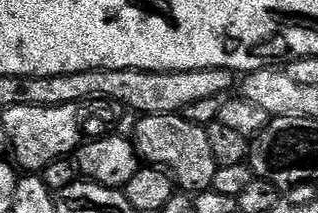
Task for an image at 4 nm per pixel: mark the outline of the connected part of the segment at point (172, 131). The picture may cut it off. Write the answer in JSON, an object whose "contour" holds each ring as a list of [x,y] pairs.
{"contour":[[[181,113],[142,115],[136,121],[135,146],[146,164],[168,171],[182,192],[200,193],[212,188],[218,166],[215,153],[211,153],[211,137],[206,128],[187,121]]]}

